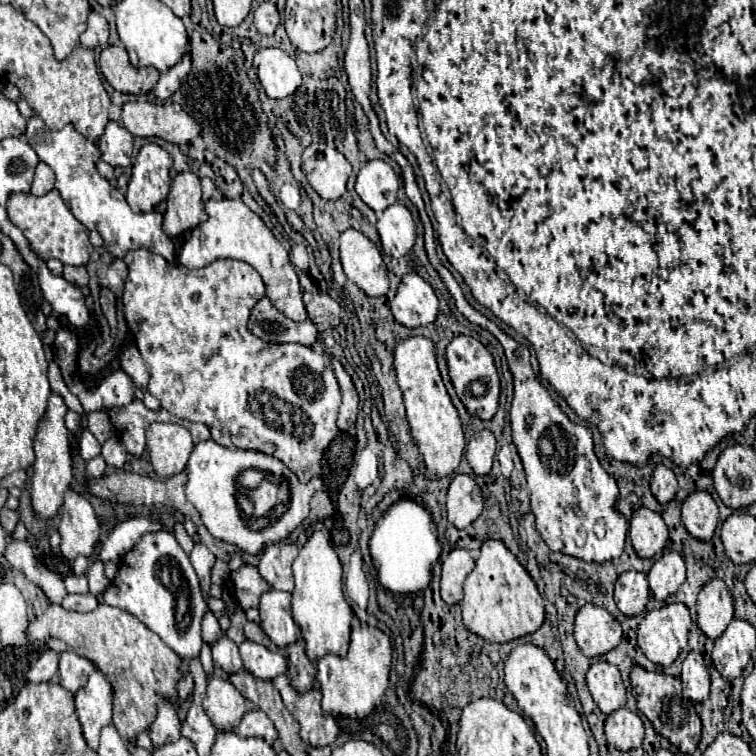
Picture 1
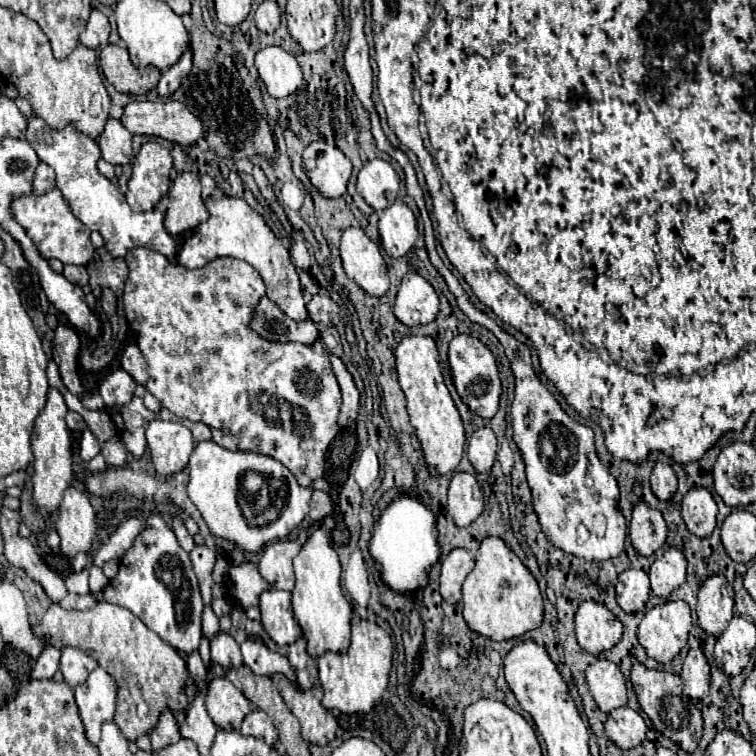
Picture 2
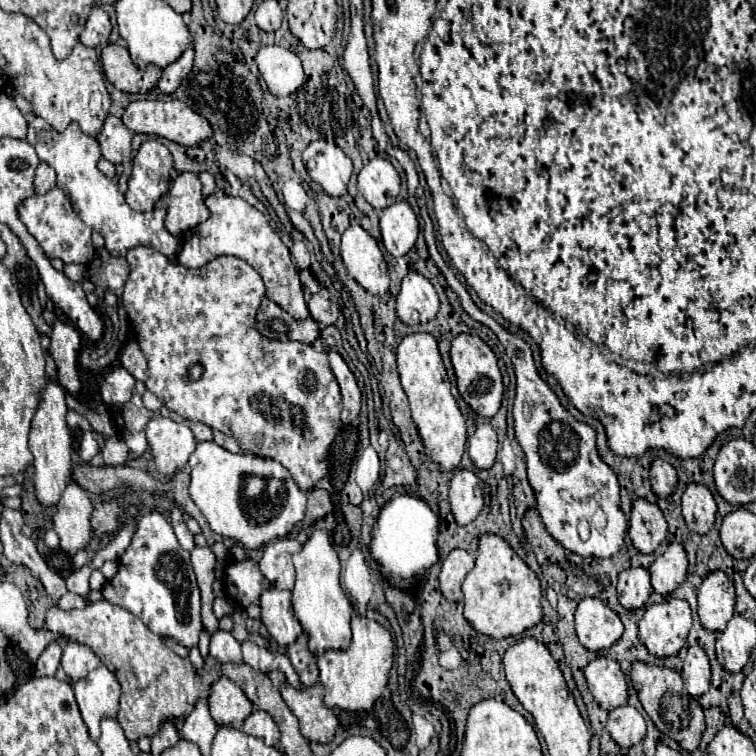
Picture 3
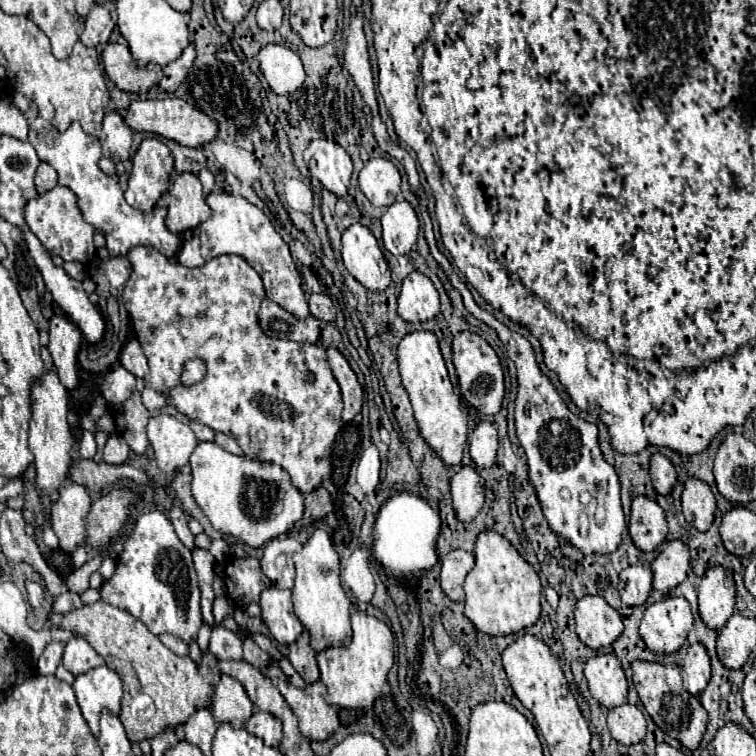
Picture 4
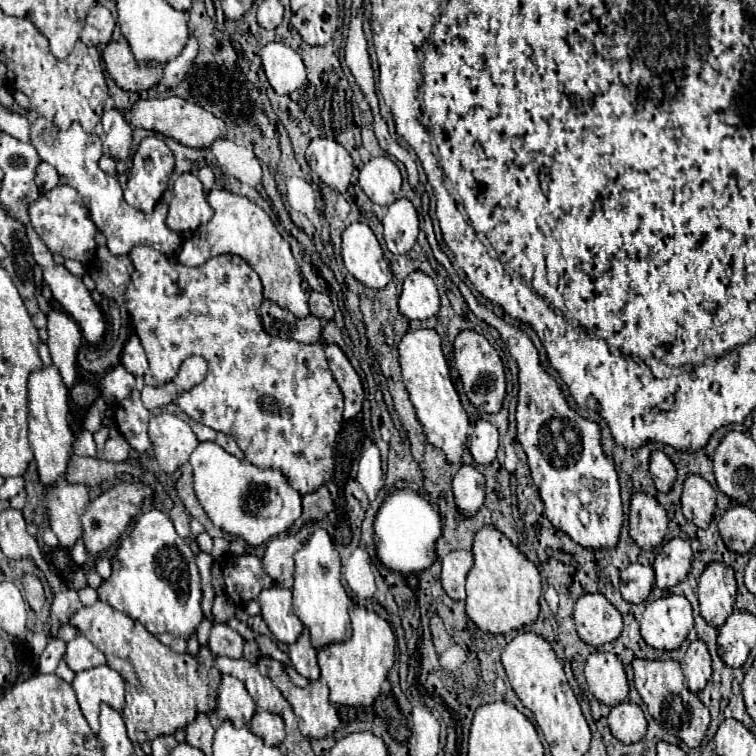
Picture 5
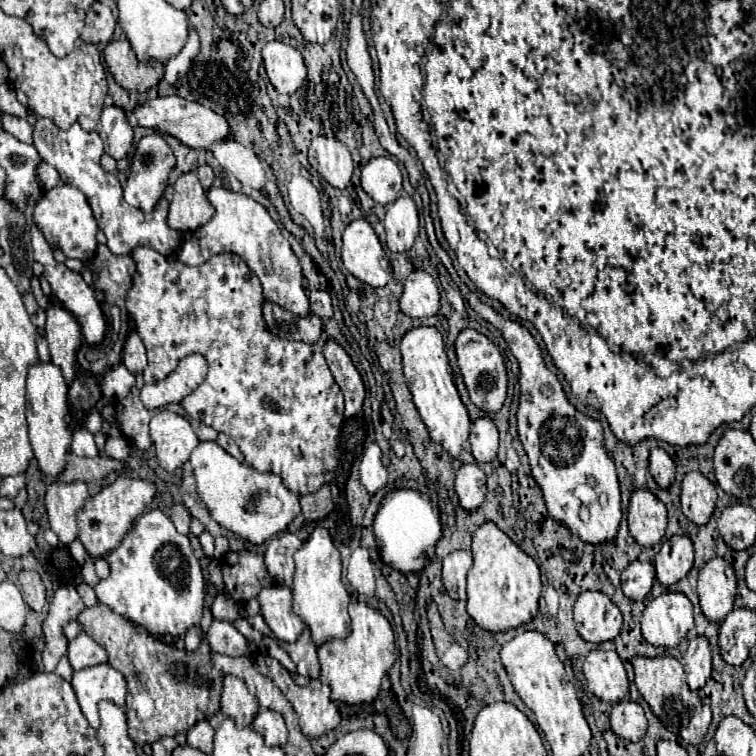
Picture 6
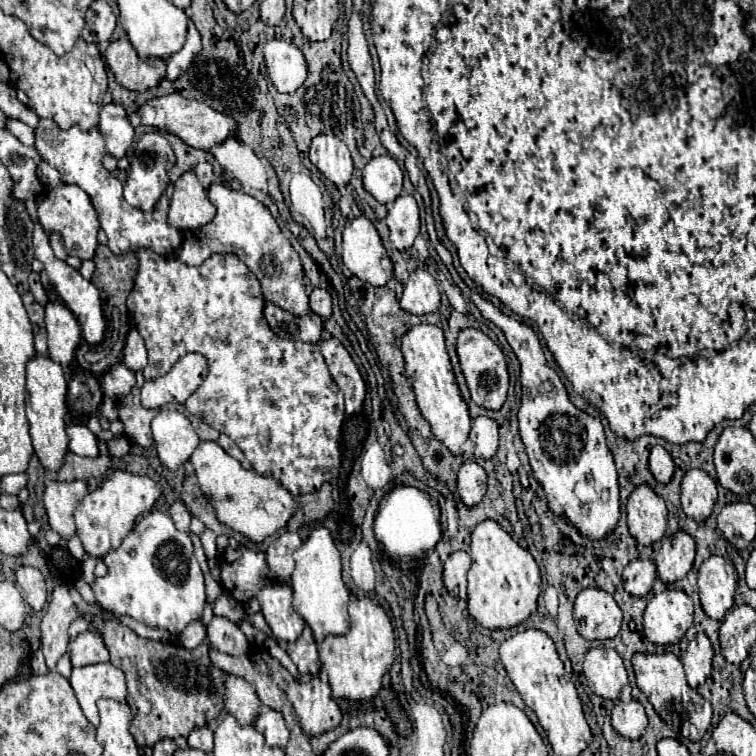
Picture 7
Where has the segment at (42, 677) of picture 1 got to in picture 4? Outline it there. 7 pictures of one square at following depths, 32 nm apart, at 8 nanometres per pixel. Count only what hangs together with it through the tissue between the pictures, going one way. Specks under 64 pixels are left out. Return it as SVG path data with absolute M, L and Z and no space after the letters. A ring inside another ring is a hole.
M56 642L48 644L46 650L42 652L42 656L38 658L38 672L40 674L54 674L56 666L62 660L62 652L64 652L62 644L56 644Z

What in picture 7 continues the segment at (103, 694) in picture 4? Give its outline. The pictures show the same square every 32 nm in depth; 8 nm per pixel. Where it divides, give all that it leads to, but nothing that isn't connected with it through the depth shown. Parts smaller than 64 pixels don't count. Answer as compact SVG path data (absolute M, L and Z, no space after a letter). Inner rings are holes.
M110 662L72 668L68 680L76 692L84 716L94 726L98 726L98 708L96 708L98 698L124 700L128 694L124 672Z

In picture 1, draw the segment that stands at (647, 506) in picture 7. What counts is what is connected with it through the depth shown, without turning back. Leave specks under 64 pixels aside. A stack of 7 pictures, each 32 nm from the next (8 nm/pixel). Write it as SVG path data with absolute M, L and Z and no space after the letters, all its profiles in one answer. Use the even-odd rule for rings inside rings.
M644 506L634 510L630 522L630 540L640 558L652 558L666 546L668 528L658 512L652 512Z

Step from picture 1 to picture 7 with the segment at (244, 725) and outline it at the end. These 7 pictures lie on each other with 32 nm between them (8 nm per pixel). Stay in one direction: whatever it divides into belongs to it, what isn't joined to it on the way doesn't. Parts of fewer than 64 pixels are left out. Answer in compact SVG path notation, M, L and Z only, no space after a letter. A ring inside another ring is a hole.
M268 710L264 714L258 716L258 720L254 722L254 728L264 734L266 744L268 746L276 746L276 748L284 748L288 738L290 738L290 730L286 728L284 716L276 710Z

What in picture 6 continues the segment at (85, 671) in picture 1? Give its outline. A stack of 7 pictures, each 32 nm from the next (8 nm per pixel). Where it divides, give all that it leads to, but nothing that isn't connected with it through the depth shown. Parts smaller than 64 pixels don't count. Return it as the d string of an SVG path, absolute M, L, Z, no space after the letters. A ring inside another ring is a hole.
M82 632L74 640L68 642L68 660L72 668L76 670L76 668L86 668L86 666L108 662L108 654L104 646L100 646L92 636Z

